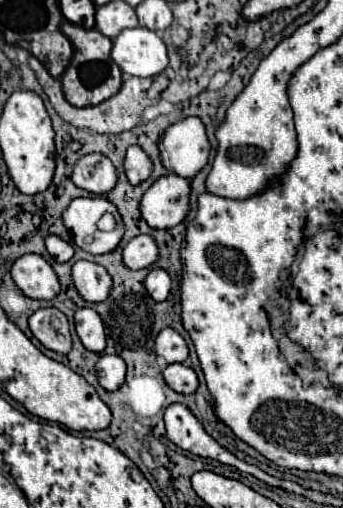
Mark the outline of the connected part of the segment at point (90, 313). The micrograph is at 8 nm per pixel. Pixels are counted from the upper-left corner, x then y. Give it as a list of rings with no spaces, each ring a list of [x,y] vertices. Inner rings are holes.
[[[82,307],[76,311],[74,321],[76,321],[76,333],[84,343],[84,347],[94,353],[102,353],[106,347],[106,335],[100,315],[90,307]]]

